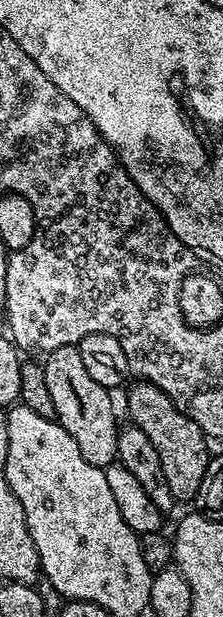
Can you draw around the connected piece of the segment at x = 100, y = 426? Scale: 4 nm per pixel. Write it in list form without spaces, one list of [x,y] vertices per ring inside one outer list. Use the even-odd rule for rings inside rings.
[[[73,345],[57,347],[46,354],[42,367],[49,395],[53,399],[55,420],[65,427],[65,431],[69,431],[73,443],[77,443],[77,448],[81,450],[81,456],[88,463],[93,463],[93,467],[104,470],[112,465],[117,459],[117,435],[121,428],[120,422],[115,422],[112,390],[101,387],[101,383],[90,377],[78,348]]]

